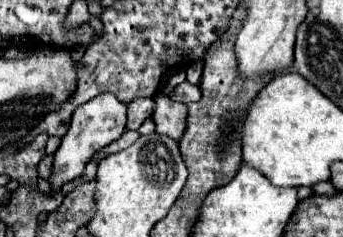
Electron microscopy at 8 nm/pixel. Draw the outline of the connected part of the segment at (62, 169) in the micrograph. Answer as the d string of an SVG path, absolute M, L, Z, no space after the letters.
M97 95L87 105L81 105L75 109L69 131L63 137L59 149L55 151L53 175L49 179L53 185L53 191L59 191L63 183L81 177L85 163L93 157L93 153L107 147L111 141L115 141L125 131L125 121L127 121L125 115L127 115L127 105L119 103L115 95Z

